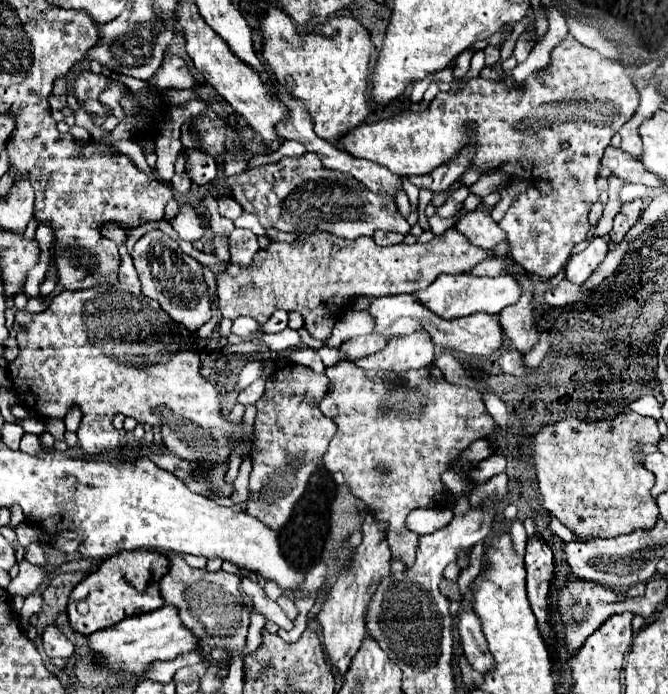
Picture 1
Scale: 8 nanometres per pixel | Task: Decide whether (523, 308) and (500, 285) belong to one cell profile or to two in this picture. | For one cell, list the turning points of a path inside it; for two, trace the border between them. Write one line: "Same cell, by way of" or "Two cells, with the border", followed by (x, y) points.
Two cells, with the border (497, 317), (503, 308), (517, 302), (522, 292), (521, 283), (517, 280), (517, 277), (507, 272)

